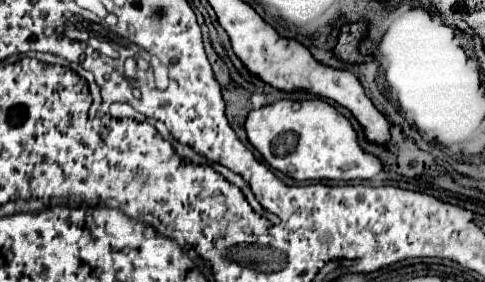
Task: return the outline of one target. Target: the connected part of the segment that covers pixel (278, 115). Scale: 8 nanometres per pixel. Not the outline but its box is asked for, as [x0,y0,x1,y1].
[244,99,382,181]

